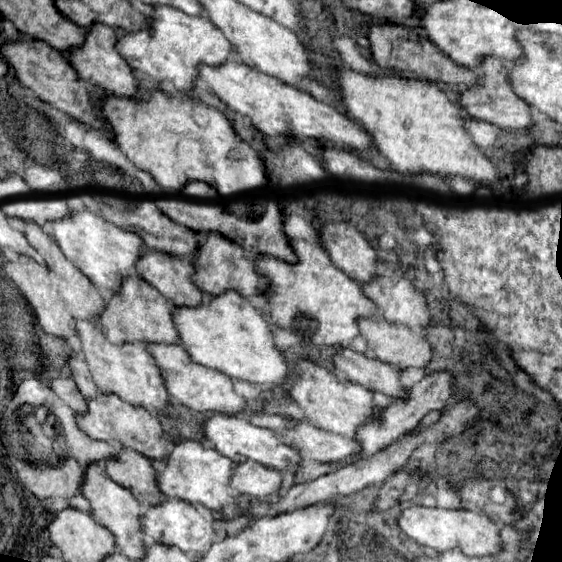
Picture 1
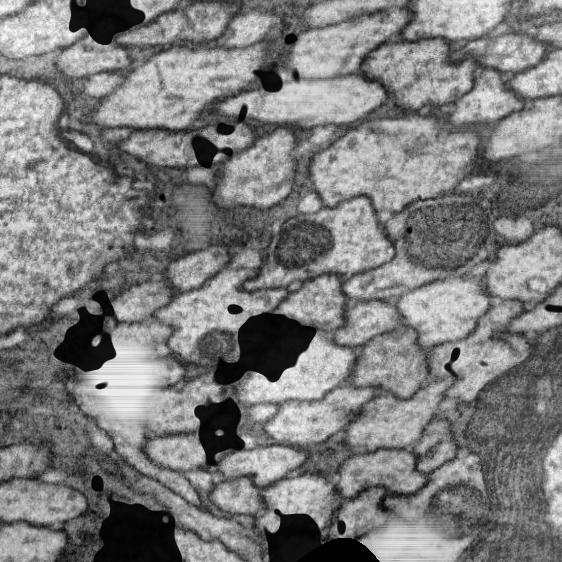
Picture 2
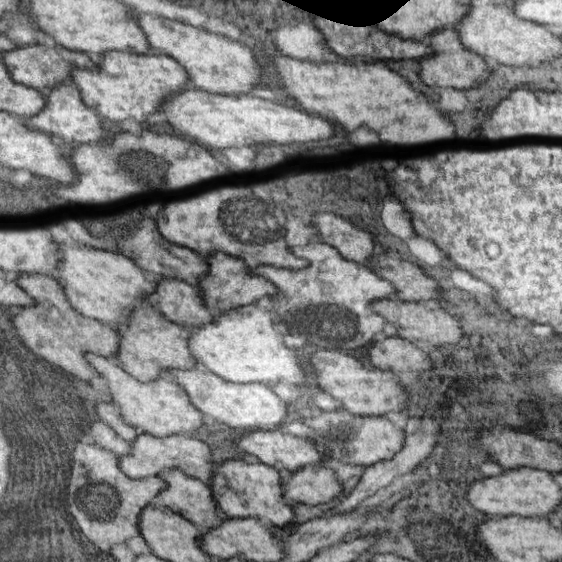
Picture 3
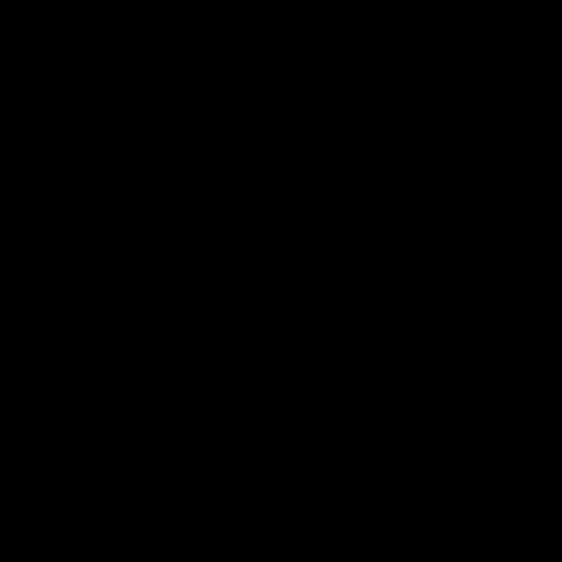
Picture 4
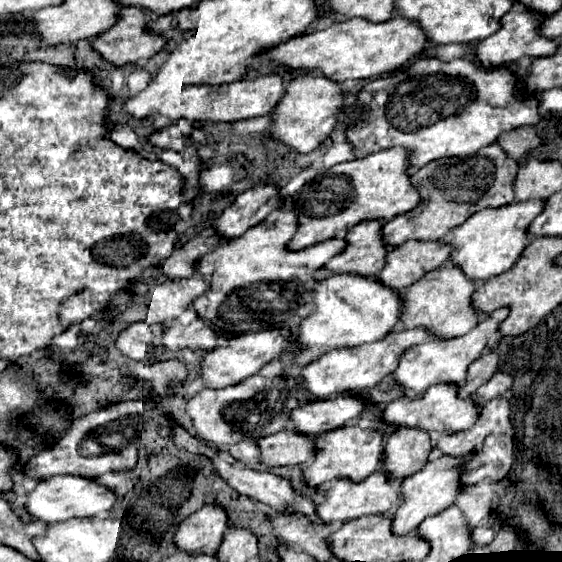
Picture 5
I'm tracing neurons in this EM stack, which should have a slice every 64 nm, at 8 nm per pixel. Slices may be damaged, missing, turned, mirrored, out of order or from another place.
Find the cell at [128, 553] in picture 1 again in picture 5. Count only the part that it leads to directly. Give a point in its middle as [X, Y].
[427, 494]

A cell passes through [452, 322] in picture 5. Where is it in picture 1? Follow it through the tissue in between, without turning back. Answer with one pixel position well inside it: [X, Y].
[137, 313]

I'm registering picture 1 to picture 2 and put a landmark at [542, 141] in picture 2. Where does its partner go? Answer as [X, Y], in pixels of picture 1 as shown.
[27, 82]

